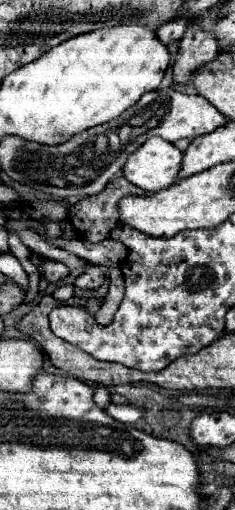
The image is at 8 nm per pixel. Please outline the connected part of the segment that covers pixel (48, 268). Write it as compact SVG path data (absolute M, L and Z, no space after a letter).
M46 260L44 266L40 268L40 274L48 280L48 282L58 282L60 278L68 276L68 268L64 264L58 264L58 262L52 262L52 260Z

